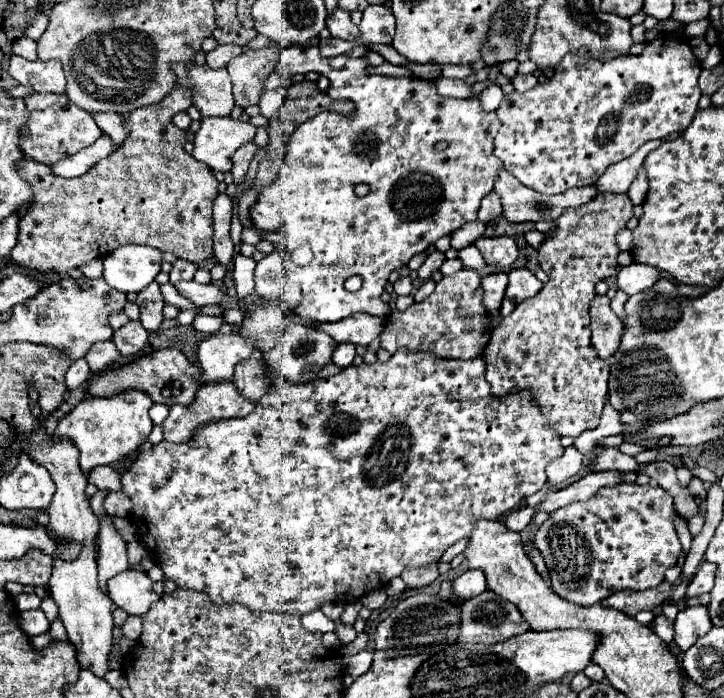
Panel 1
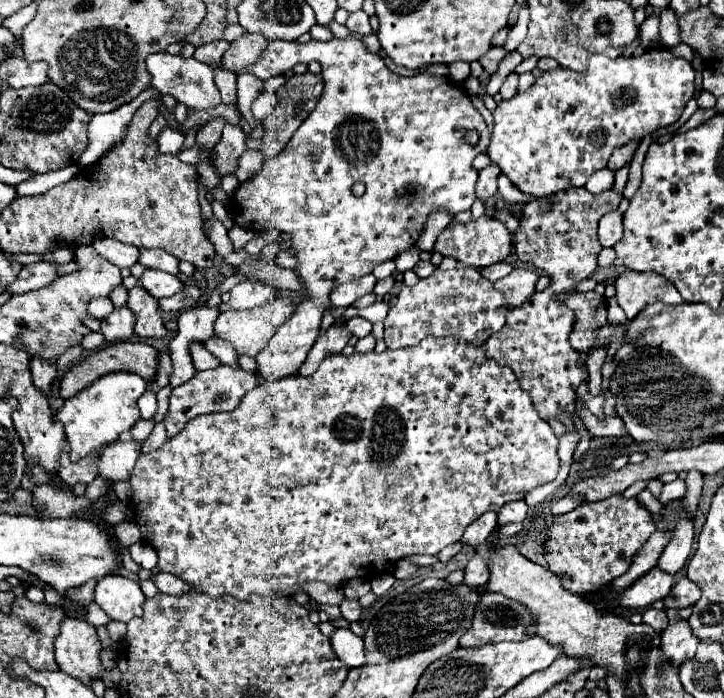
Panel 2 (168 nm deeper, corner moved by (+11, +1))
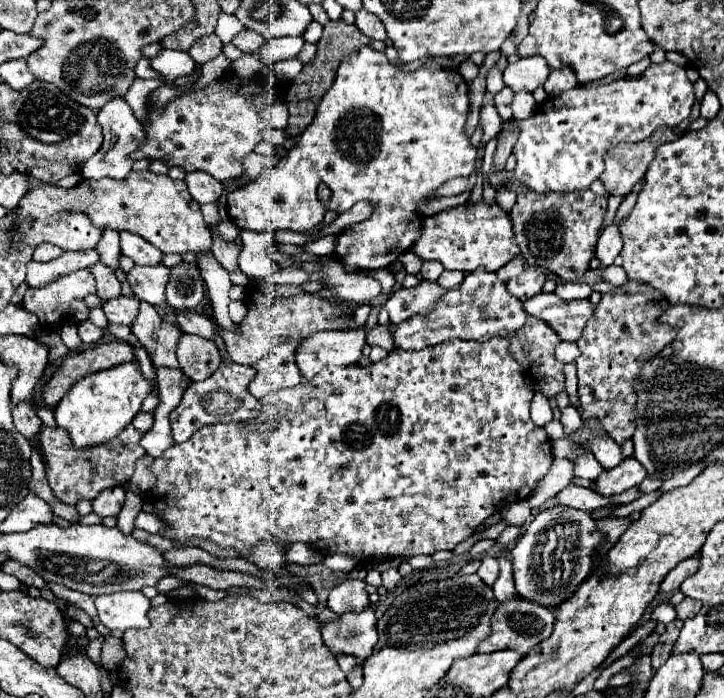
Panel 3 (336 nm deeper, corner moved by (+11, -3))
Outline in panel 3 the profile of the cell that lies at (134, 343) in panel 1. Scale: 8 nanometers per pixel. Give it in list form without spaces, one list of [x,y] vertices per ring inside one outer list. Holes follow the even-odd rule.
[[[119,295],[119,297],[113,297],[109,301],[103,303],[103,311],[107,315],[107,321],[109,323],[119,323],[119,325],[131,325],[137,317],[137,311],[139,311],[139,299],[135,295]]]

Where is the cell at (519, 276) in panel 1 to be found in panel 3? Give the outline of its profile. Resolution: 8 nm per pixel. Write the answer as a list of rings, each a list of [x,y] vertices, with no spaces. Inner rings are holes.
[[[529,267],[529,269],[525,269],[521,275],[509,279],[509,281],[507,281],[507,289],[509,289],[509,293],[513,293],[517,299],[525,301],[525,299],[531,299],[533,295],[537,295],[537,291],[541,291],[545,279],[547,279],[547,275],[543,273],[543,269]]]

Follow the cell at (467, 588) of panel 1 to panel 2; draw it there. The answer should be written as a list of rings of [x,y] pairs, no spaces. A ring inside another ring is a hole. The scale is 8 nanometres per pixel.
[[[475,555],[467,567],[465,567],[465,579],[463,579],[463,585],[467,587],[485,587],[487,585],[487,579],[489,579],[489,571],[487,571],[487,565],[485,565],[485,559],[481,559],[479,555]]]

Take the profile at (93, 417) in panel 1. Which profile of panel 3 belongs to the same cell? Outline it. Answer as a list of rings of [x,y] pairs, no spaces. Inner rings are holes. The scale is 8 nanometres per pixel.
[[[121,363],[111,369],[91,373],[79,379],[55,407],[57,425],[69,431],[77,449],[107,443],[133,421],[151,389],[153,385],[141,375],[137,363]]]

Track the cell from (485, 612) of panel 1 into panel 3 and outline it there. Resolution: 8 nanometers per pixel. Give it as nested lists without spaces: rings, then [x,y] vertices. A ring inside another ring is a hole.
[[[525,599],[499,603],[499,609],[493,617],[493,635],[489,635],[489,639],[481,641],[481,647],[477,651],[493,653],[493,651],[503,651],[503,649],[515,649],[515,651],[521,651],[521,655],[525,657],[535,645],[539,645],[541,641],[545,641],[551,635],[553,623],[555,623],[553,611],[549,611],[545,607],[537,607],[535,603],[525,603]]]

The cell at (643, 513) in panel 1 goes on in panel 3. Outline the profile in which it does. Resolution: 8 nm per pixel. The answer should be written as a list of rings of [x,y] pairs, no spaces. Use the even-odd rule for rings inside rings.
[[[621,517],[621,519],[597,519],[597,527],[601,527],[601,531],[609,531],[609,539],[619,541],[619,537],[629,527],[629,519],[627,517]]]

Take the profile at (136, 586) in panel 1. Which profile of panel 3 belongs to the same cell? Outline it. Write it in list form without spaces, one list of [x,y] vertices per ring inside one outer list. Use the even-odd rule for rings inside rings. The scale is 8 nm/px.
[[[141,591],[95,597],[95,607],[99,613],[99,621],[111,631],[149,627],[147,611],[151,609],[151,601]]]

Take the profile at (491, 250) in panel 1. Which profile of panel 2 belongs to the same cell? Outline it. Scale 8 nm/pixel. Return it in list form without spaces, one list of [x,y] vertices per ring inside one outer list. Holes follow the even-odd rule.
[[[479,217],[477,221],[469,221],[469,223],[461,223],[461,225],[453,225],[447,227],[435,241],[435,251],[439,251],[441,255],[449,255],[455,257],[457,261],[461,261],[463,265],[469,267],[477,267],[483,269],[487,265],[499,263],[503,261],[509,253],[511,253],[511,235],[505,229],[505,225],[493,217]]]

